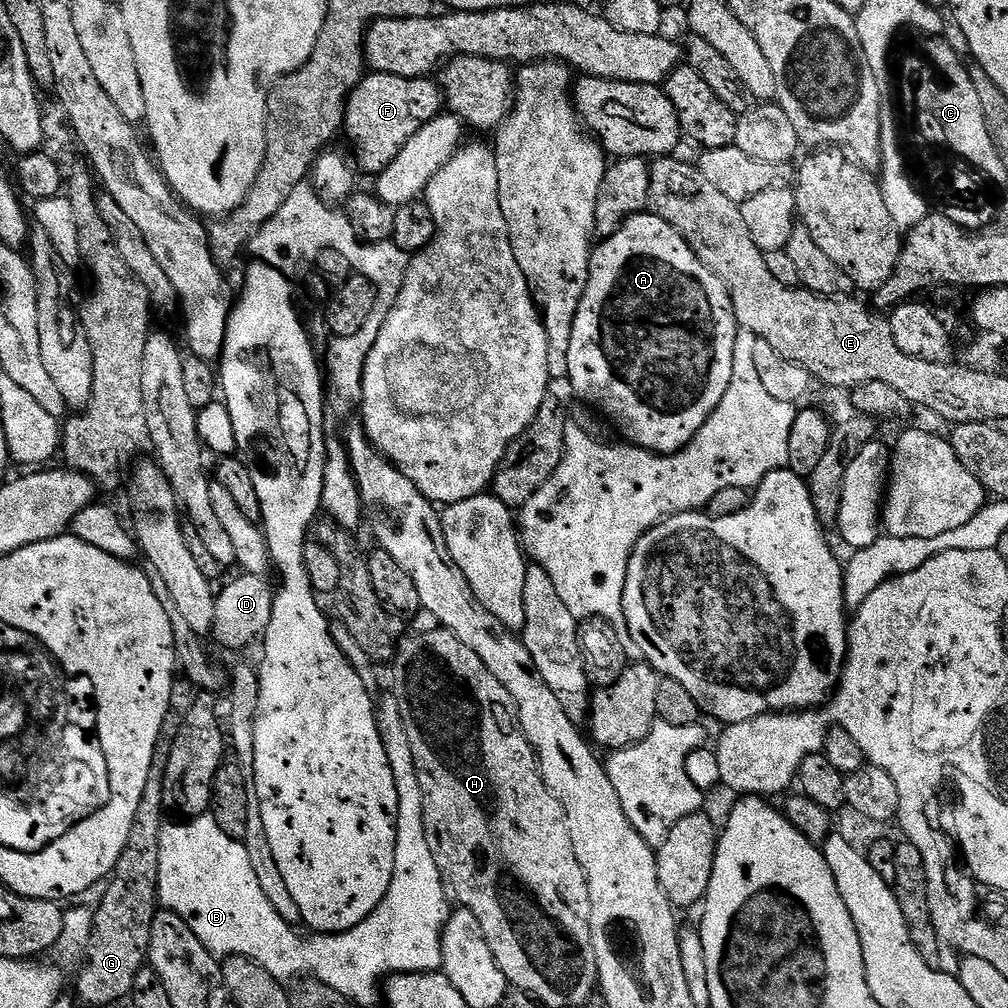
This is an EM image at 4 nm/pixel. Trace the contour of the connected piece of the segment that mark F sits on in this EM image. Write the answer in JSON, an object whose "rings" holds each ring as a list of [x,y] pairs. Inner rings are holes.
{"rings":[[[372,72],[365,75],[360,85],[350,93],[344,105],[343,135],[348,135],[352,148],[356,151],[355,163],[359,171],[379,174],[402,154],[402,146],[426,126],[445,107],[439,83],[435,79],[398,78],[398,74]]]}

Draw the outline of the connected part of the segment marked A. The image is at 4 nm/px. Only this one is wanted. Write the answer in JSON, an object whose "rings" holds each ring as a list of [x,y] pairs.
{"rings":[[[651,211],[637,212],[613,236],[601,239],[592,249],[586,290],[582,294],[578,314],[574,318],[574,330],[570,334],[570,358],[566,380],[567,383],[572,383],[572,392],[580,399],[577,401],[593,409],[600,408],[601,414],[612,419],[613,426],[628,439],[625,441],[629,445],[645,448],[647,452],[678,452],[698,434],[698,430],[708,421],[718,402],[722,402],[726,386],[730,386],[730,374],[734,374],[734,342],[737,331],[736,315],[726,286],[697,258],[686,238],[682,238],[682,234],[678,234],[678,230],[670,226],[670,222],[652,215]]]}

